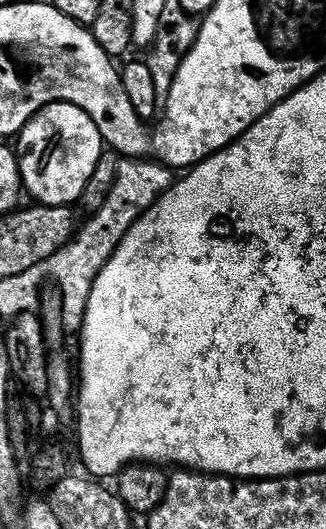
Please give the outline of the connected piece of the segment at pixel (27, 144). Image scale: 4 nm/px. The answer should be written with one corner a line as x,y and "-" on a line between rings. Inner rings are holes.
52,102
42,107
27,122
18,135
18,157
20,160
20,181
23,189
33,194
35,201
42,206
72,206
79,203
84,196
86,184
90,184
90,176
94,176
94,168
98,168
98,160
106,152
104,138
98,132
94,120
69,102

